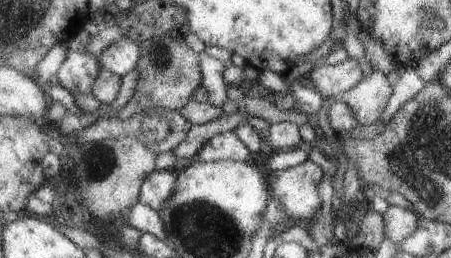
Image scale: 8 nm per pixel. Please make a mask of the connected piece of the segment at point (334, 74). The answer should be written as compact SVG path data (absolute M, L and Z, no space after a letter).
M348 57L337 65L322 65L314 69L309 76L312 87L322 98L336 98L339 94L354 88L364 78L358 60Z

